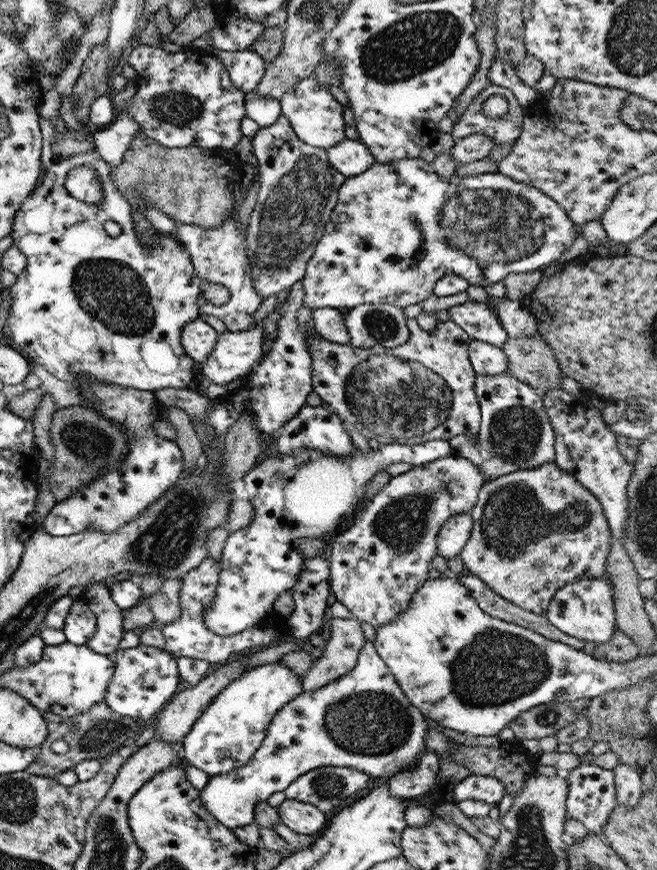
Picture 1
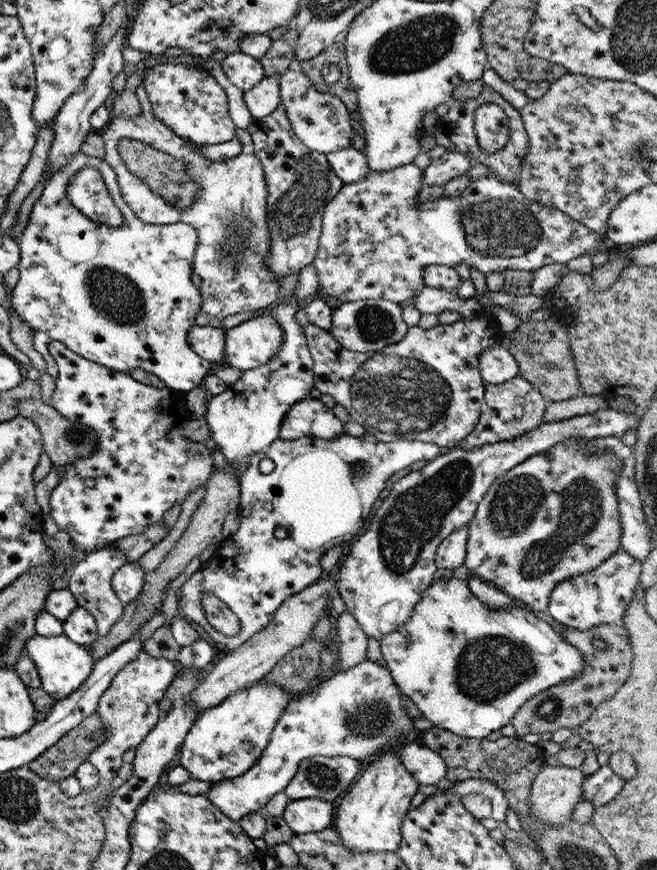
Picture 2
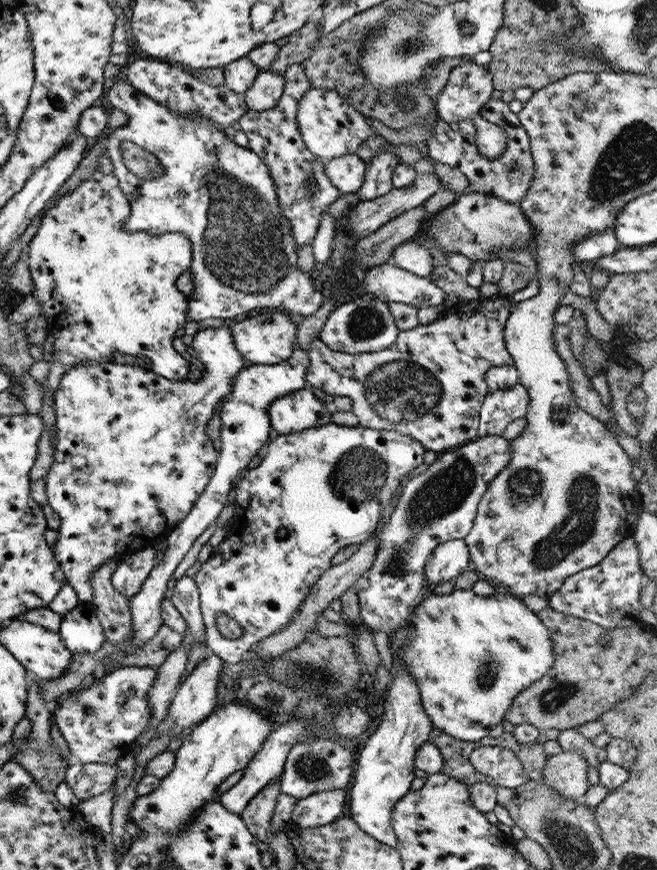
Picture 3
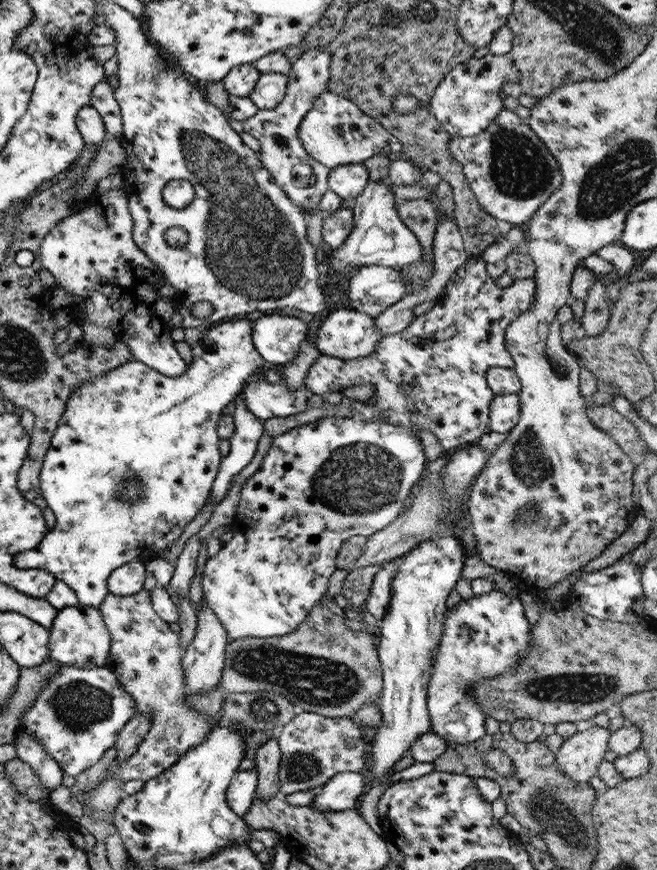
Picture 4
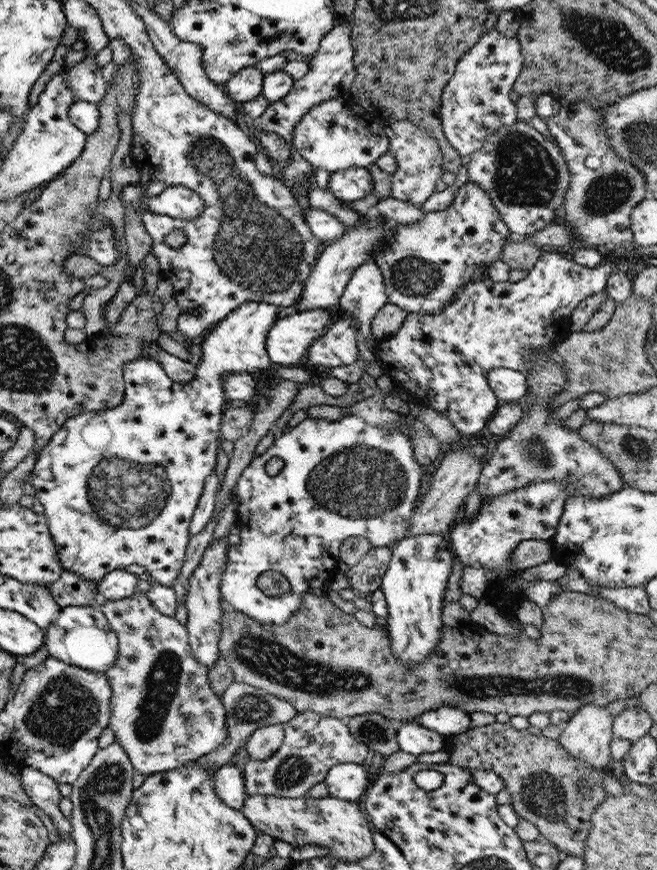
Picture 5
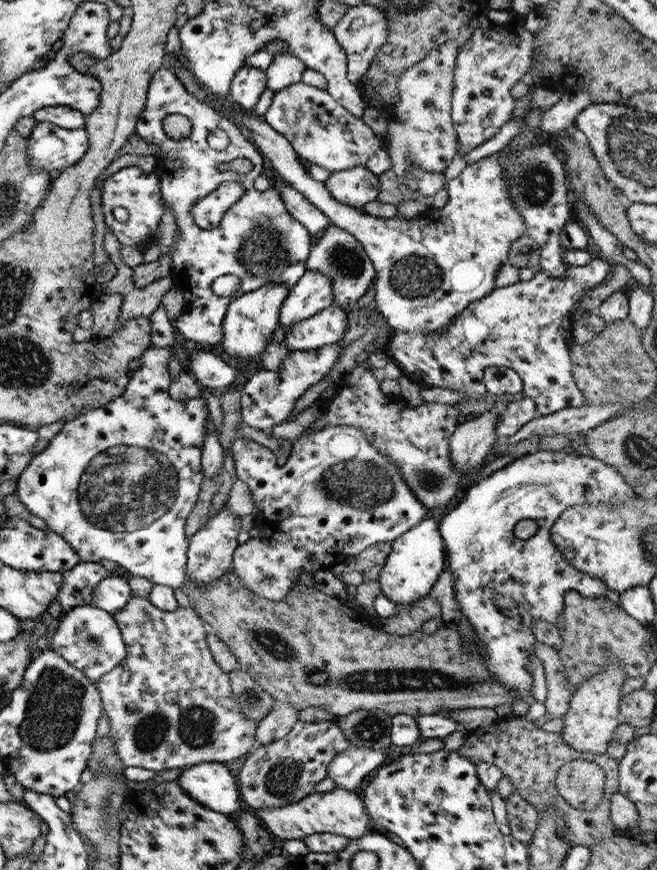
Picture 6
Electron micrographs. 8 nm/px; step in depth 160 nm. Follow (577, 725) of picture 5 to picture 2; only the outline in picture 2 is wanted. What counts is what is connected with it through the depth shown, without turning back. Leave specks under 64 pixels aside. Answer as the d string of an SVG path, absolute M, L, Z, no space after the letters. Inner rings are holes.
M562 764L545 765L532 778L528 805L536 821L543 825L562 825L576 808L581 799L584 775L580 768L571 768Z

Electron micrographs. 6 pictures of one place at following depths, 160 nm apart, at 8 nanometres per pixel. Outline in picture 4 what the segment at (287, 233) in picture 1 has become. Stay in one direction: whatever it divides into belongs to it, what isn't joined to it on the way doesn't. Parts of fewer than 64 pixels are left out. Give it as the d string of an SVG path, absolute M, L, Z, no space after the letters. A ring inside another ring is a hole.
M327 45L303 51L299 58L290 64L290 71L285 74L286 91L281 102L271 107L271 110L257 110L250 118L241 122L243 132L251 134L259 142L259 151L256 152L258 160L272 176L274 184L279 186L283 194L306 216L317 208L318 200L328 191L326 182L329 169L313 161L305 153L297 137L297 130L314 98L326 91L331 63L332 54Z

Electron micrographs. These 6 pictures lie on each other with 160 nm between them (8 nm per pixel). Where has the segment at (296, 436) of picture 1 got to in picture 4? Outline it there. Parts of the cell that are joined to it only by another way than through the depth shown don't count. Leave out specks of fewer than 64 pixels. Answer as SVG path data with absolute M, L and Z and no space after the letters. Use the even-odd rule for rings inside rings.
M251 378L243 385L238 399L257 418L265 421L273 416L291 416L303 412L309 394L305 390L293 391L282 383L268 383Z

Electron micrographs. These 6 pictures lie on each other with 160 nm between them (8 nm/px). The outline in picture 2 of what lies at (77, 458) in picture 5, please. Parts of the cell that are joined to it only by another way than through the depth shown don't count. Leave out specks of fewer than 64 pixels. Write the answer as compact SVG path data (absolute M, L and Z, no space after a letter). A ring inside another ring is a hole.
M193 325L187 333L186 339L190 349L197 353L203 360L222 362L224 358L224 329L214 328L209 325ZM51 341L48 344L48 351L53 357L57 367L57 373L54 376L54 390L51 398L49 399L49 404L61 415L63 418L70 420L71 422L80 422L81 424L86 424L94 430L96 436L95 450L91 451L88 457L79 457L75 459L71 464L65 465L63 472L60 473L59 479L55 488L51 491L49 495L48 505L50 511L49 516L53 518L53 522L58 526L59 529L64 530L74 548L76 550L84 550L84 552L93 552L102 549L104 546L108 546L111 540L119 540L125 536L131 536L132 534L141 534L147 526L157 522L163 516L163 512L168 508L171 508L173 504L177 502L182 502L190 492L193 492L202 484L206 484L209 477L214 473L215 468L213 463L211 463L211 457L205 449L205 445L200 442L192 441L188 439L182 428L185 427L185 401L183 394L179 391L173 391L165 388L153 388L147 384L138 382L129 376L129 374L123 374L122 372L108 369L106 366L101 366L87 360L86 358L81 358L77 354L67 350L64 344L57 341Z

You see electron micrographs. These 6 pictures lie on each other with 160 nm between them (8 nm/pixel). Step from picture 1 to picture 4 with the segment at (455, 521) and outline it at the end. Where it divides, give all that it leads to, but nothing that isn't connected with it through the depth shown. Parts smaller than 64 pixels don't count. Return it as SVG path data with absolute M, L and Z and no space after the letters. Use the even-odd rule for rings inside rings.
M454 536L445 537L435 537L434 539L428 541L421 541L418 545L415 545L409 552L402 556L402 563L396 566L396 571L394 577L392 578L391 585L391 600L389 600L389 606L387 606L387 612L378 622L379 636L377 636L377 654L378 660L381 664L381 674L382 674L382 689L380 690L380 695L378 701L376 702L378 709L380 710L381 722L380 725L375 730L373 736L373 741L371 741L368 746L370 747L369 759L373 760L372 766L367 766L368 771L365 773L367 783L372 783L373 781L381 781L384 784L382 792L395 782L390 782L390 768L403 756L403 752L407 752L413 742L418 738L421 738L423 734L431 732L430 720L428 720L428 712L426 709L426 688L429 681L429 675L431 675L431 663L433 663L433 650L439 645L439 639L441 639L441 633L443 633L443 616L447 610L447 596L454 590L455 582L460 578L461 569L464 563L464 549L460 545L460 542Z

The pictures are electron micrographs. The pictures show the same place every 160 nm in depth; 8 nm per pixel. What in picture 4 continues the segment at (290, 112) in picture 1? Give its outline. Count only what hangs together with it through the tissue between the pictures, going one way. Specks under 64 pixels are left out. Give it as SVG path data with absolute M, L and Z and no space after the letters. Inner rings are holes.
M327 90L314 98L311 108L298 125L297 137L305 153L328 169L362 164L371 156L386 155L387 158L392 158L400 156L402 151L401 144L394 136L359 110L354 102Z

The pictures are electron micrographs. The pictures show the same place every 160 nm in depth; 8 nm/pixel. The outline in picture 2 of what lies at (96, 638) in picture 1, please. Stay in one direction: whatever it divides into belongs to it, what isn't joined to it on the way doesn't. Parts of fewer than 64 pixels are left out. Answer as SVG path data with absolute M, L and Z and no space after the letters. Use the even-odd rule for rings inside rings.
M103 547L87 553L79 562L76 562L67 582L66 588L73 596L76 605L82 606L93 617L97 630L97 639L103 638L111 629L111 626L122 616L124 604L117 599L117 596L111 590L111 577L115 569L125 563L122 552Z

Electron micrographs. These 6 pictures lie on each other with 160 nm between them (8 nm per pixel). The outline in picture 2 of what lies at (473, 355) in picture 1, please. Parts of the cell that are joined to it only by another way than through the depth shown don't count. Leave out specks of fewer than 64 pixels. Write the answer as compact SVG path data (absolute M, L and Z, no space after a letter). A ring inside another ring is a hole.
M499 342L492 344L478 356L478 369L485 383L501 383L519 375L514 356Z

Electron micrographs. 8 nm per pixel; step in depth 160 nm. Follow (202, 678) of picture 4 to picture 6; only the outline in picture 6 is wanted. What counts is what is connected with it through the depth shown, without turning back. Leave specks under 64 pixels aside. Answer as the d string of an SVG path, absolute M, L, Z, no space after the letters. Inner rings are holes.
M225 504L215 513L202 529L193 533L188 540L186 550L186 576L196 585L208 585L211 581L225 574L232 566L232 554L237 548L237 534L241 530L240 517L232 515Z

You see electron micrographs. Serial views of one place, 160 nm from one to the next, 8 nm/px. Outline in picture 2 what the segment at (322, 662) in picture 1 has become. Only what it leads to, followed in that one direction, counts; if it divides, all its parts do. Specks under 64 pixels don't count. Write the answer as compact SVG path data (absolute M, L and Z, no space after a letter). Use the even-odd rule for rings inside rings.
M347 612L339 613L336 619L336 635L339 646L333 653L334 673L348 670L366 659L367 636L359 624Z

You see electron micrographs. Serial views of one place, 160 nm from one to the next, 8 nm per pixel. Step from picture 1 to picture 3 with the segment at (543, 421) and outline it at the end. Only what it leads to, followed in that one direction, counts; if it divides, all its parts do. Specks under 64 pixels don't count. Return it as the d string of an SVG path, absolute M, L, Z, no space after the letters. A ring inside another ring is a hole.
M518 382L509 388L488 392L480 406L477 438L499 436L509 422L513 422L515 418L521 418L527 413L527 405L529 405L527 391Z

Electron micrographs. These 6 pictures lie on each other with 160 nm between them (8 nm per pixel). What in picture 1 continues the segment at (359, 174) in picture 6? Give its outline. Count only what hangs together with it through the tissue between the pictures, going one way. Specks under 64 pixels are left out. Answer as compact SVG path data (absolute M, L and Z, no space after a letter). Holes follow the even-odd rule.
M345 138L324 152L327 162L343 178L357 176L374 163L365 145Z

